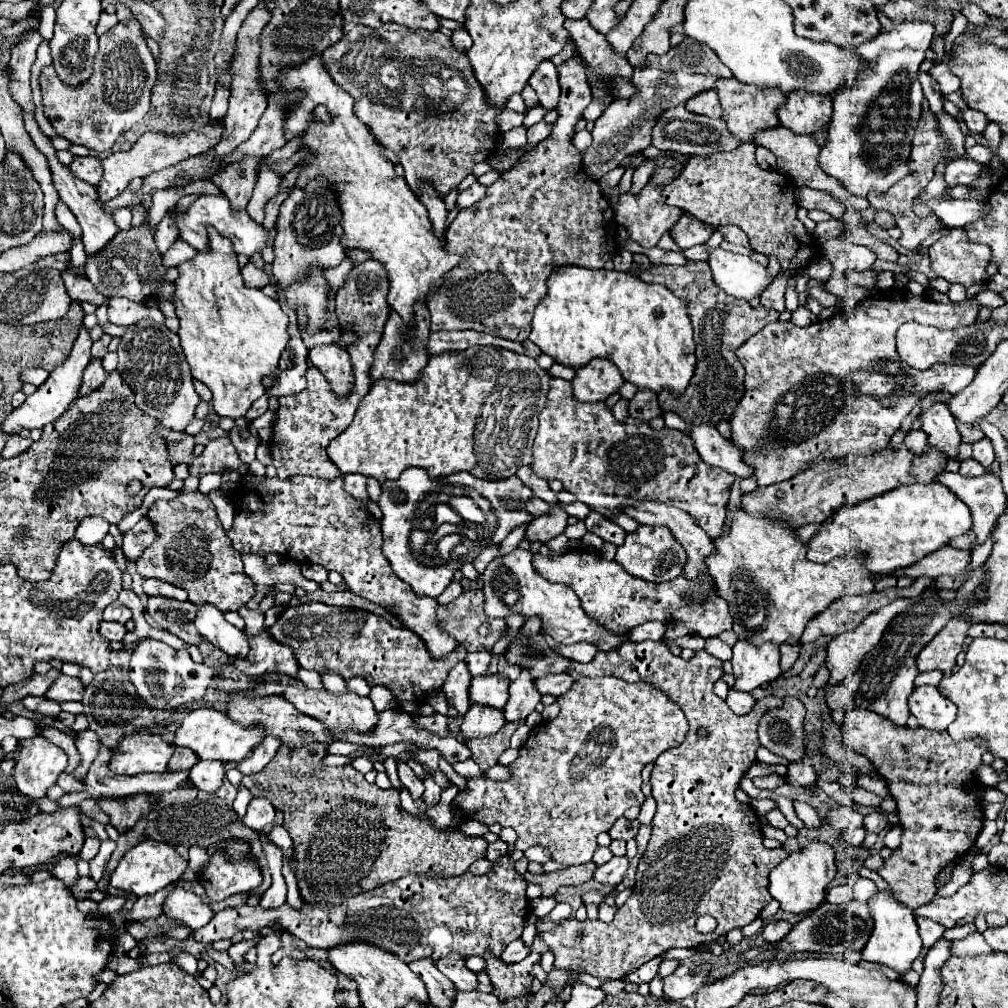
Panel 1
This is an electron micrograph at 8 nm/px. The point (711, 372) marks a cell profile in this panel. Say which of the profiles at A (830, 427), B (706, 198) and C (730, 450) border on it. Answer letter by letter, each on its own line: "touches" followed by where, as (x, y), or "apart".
A: touches (743, 366)
B: touches (770, 308)
C: touches (703, 424)

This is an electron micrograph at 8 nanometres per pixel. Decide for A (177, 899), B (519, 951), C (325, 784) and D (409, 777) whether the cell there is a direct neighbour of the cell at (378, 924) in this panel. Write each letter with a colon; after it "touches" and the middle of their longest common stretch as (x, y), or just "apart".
A: touches (206, 923)
B: touches (507, 945)
C: touches (384, 885)
D: apart

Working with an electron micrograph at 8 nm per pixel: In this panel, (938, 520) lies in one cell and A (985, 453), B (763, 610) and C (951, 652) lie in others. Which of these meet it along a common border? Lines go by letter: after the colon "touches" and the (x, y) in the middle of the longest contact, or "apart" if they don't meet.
A: apart
B: touches (835, 558)
C: apart

